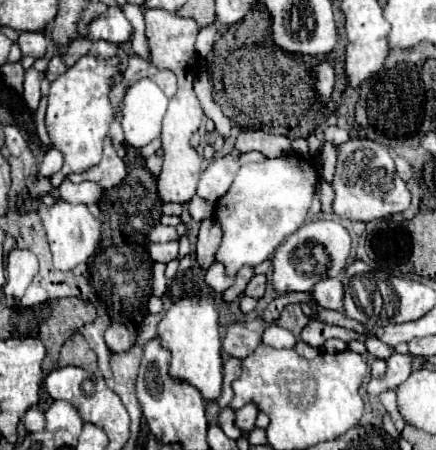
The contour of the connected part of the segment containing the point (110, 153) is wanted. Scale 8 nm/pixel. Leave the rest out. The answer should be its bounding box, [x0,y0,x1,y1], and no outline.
[71,137,127,189]

